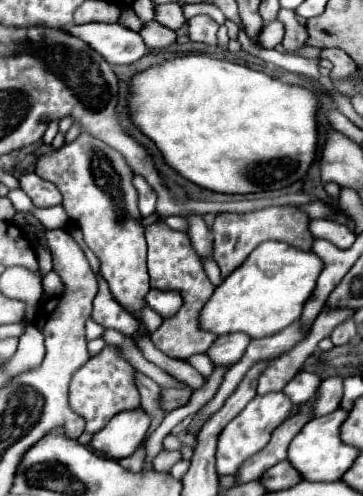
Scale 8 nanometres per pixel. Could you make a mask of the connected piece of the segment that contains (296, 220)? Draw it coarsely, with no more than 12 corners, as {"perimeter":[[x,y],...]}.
{"perimeter":[[292,206],[218,214],[222,278],[266,240],[310,252],[310,216]]}

